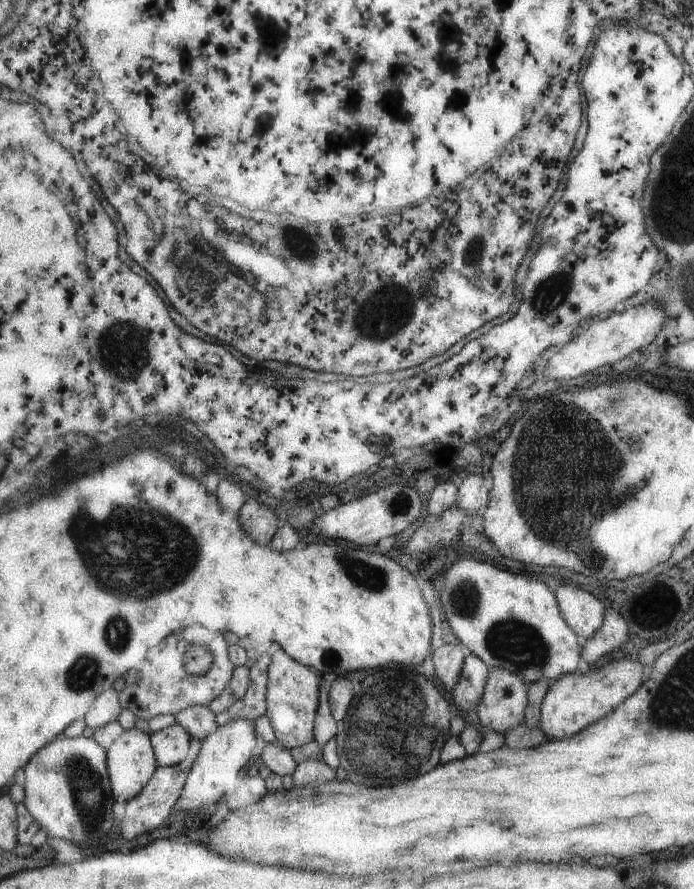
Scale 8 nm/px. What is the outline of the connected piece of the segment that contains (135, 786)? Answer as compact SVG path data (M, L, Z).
M136 727L124 730L123 734L115 740L113 746L108 748L108 769L114 798L117 802L128 803L132 798L135 798L152 780L158 768L151 732L145 732Z

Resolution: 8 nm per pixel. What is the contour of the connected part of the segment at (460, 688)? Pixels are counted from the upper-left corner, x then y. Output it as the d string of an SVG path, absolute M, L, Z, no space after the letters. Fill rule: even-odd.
M471 653L464 664L464 669L459 679L459 682L454 686L452 695L455 704L463 712L478 708L478 703L484 697L486 686L488 685L489 666L485 661L482 661L479 656Z

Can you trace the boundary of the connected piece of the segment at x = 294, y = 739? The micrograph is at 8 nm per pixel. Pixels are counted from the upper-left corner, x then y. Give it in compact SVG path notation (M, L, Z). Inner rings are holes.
M273 647L272 651L266 716L271 719L278 742L292 750L316 740L316 716L320 708L319 690L324 676L313 667L301 664L289 656L283 648Z

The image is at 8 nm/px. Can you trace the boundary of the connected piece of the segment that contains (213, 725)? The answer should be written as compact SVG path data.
M195 705L175 715L178 723L192 734L193 739L202 741L220 727L216 716L210 705Z

